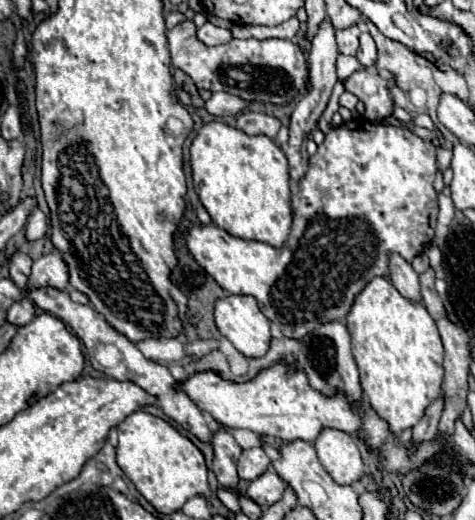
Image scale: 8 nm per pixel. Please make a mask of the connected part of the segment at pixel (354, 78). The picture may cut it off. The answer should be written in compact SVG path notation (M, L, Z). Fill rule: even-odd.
M360 67L348 79L344 79L344 89L354 93L364 105L364 117L372 123L380 123L382 119L392 115L394 109L394 95L390 91L388 79L380 77L378 73Z

